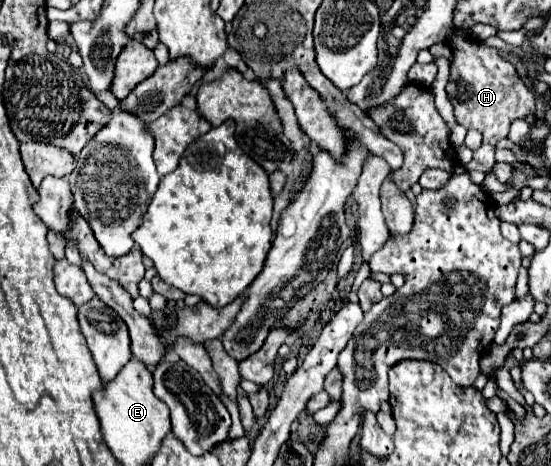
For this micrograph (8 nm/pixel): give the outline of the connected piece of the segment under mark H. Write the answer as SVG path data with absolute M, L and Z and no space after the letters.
M453 35L451 41L471 41L471 47L453 49L447 95L455 107L455 119L459 125L477 129L483 135L481 147L473 153L473 159L465 165L465 169L489 173L495 163L495 143L507 137L511 119L525 119L535 113L535 93L521 81L515 67L503 59L497 49L491 49L469 35Z

